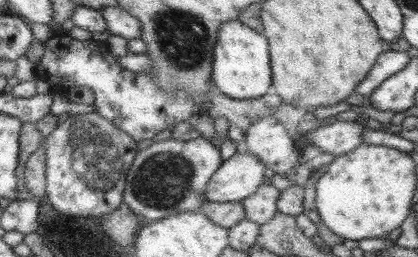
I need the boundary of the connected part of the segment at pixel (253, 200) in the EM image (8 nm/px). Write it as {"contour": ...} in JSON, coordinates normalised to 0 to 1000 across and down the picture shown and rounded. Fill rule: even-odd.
{"contour":[[[634,708],[620,735],[610,755],[577,782],[574,794],[586,825],[586,852],[624,875],[653,852],[653,840],[665,825],[660,790],[675,747],[648,708]]]}

